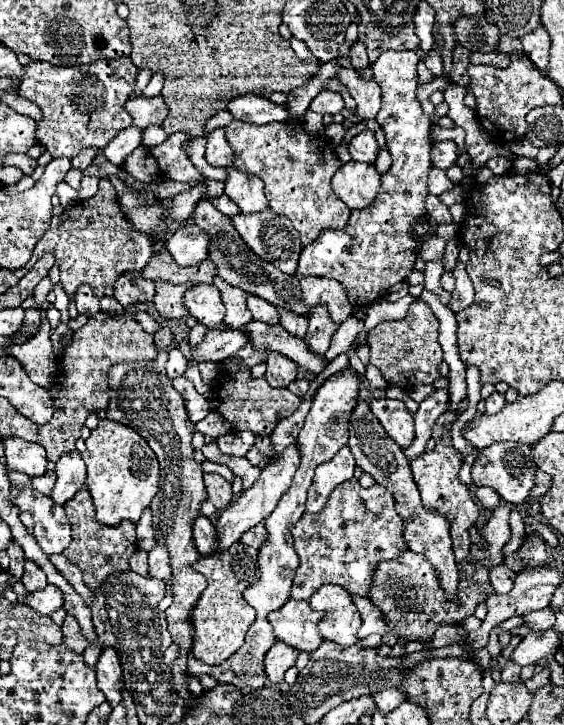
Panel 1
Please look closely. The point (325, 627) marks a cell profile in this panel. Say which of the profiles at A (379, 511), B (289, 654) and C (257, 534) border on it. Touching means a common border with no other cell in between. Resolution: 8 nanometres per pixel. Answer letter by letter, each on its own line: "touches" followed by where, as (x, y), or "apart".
A: touches (333, 584)
B: apart
C: apart

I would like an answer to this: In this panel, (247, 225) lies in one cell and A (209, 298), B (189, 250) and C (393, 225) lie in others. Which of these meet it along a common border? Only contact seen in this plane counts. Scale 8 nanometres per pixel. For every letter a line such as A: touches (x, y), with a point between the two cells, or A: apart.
A: apart
B: apart
C: touches (298, 260)

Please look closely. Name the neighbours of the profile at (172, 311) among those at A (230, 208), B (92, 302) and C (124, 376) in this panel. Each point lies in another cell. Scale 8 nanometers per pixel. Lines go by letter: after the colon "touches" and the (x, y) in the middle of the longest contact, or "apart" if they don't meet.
A: apart
B: apart
C: apart

